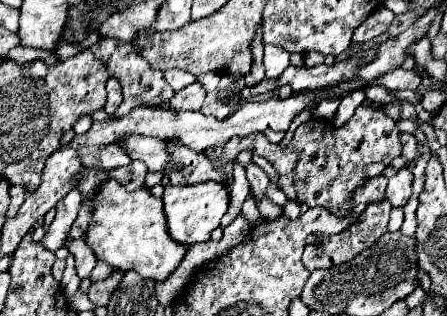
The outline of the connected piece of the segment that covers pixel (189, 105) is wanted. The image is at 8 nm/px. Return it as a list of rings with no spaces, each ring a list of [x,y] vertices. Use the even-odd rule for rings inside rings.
[[[195,81],[193,85],[177,91],[169,99],[167,109],[173,109],[173,111],[199,111],[203,99],[205,99],[205,89]]]

